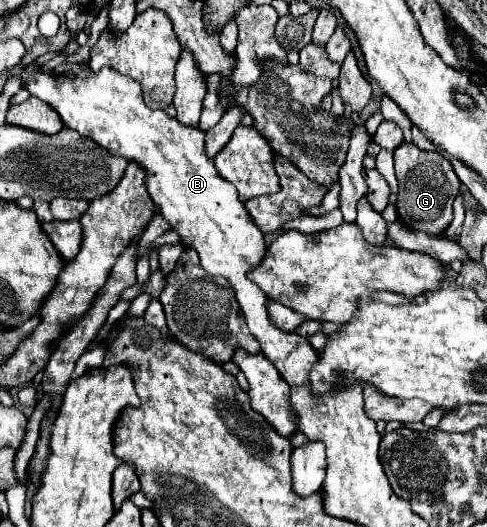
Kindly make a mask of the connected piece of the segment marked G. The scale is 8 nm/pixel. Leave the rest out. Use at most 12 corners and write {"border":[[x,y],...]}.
{"border":[[415,144],[395,152],[397,216],[445,236],[459,178]]}

